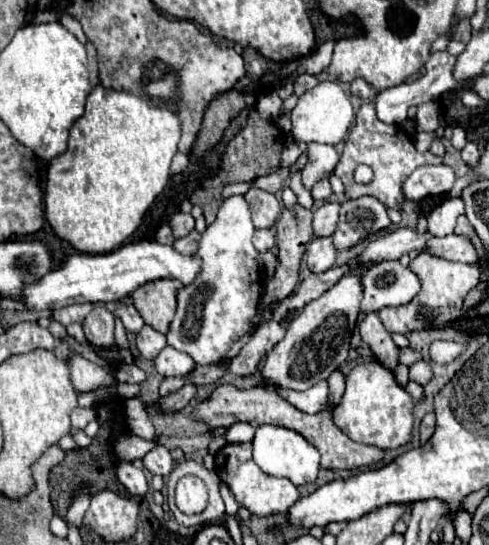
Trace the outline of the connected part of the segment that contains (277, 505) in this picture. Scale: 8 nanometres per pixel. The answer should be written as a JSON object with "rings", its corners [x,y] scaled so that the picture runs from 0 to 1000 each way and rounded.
{"rings":[[[464,813],[444,835],[440,835],[440,864],[452,875],[456,886],[468,890],[472,905],[481,908],[481,919],[501,930],[513,945],[546,949],[558,941],[587,941],[587,930],[611,916],[607,894],[591,879],[571,879],[538,868],[530,853],[513,839],[513,813]]]}

